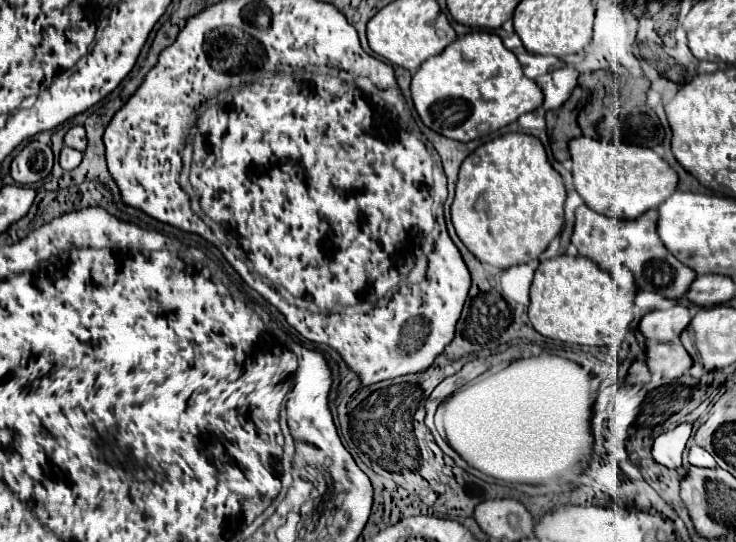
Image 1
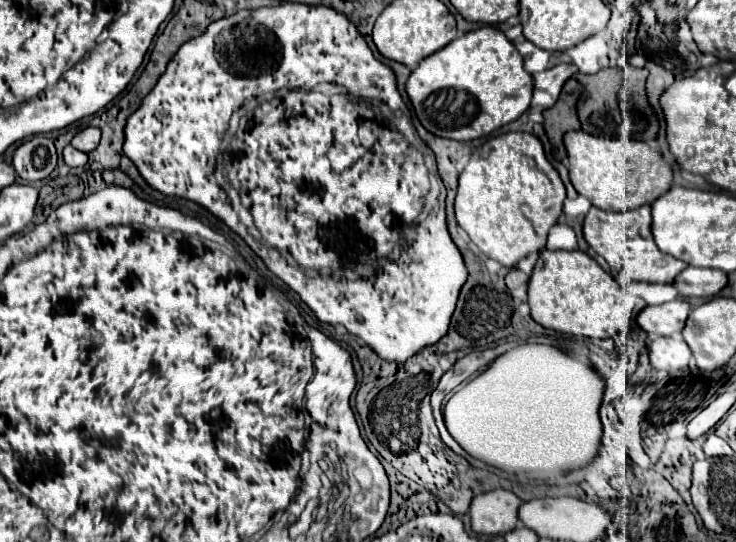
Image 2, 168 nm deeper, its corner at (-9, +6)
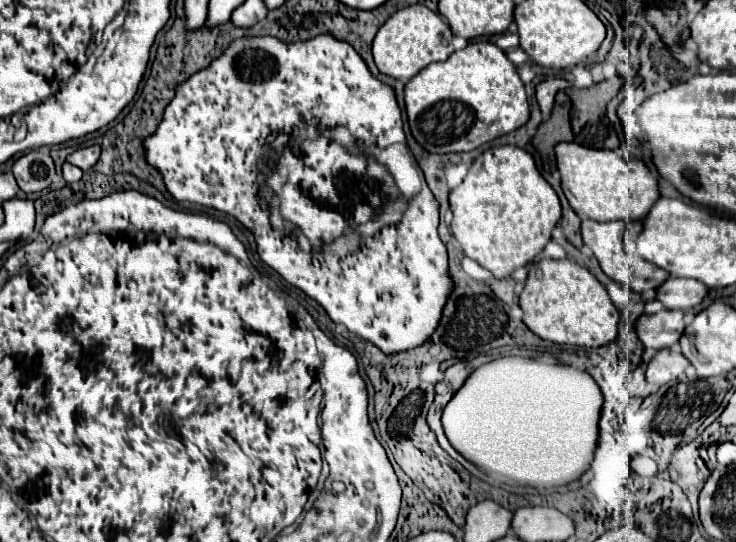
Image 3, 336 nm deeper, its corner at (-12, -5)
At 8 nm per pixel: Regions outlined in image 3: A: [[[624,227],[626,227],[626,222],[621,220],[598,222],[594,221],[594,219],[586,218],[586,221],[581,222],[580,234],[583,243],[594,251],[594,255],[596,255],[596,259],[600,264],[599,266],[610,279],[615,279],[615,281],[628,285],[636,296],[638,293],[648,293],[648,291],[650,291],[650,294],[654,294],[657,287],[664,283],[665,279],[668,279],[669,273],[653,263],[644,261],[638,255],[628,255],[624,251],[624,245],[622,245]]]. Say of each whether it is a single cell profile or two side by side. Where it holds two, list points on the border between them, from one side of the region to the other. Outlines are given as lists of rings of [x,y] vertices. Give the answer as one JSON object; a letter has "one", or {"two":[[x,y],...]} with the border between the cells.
{"A":"one"}

